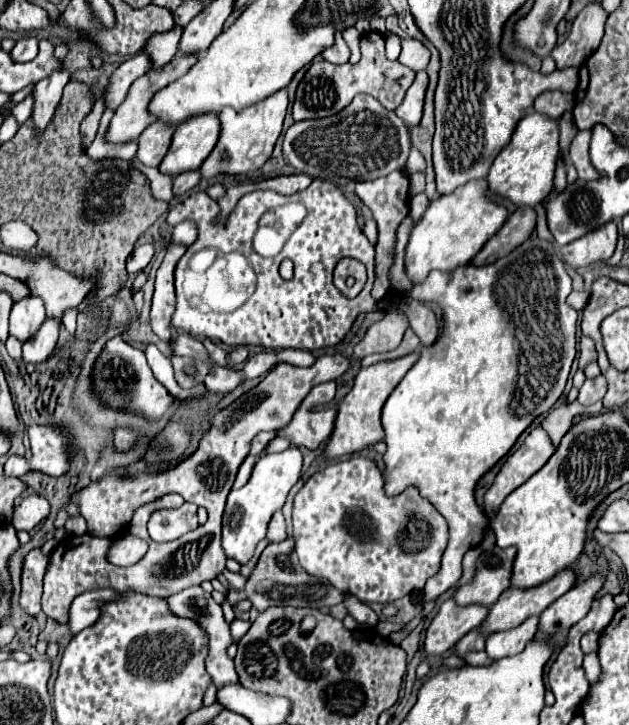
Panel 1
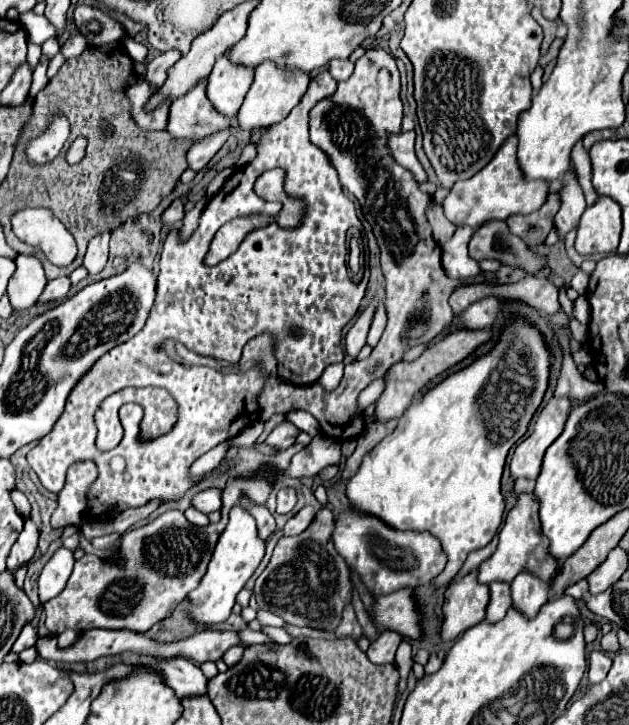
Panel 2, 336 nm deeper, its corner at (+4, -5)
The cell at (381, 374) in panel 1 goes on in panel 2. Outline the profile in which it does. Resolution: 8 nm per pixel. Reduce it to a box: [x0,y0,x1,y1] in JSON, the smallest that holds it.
[375,330,491,422]

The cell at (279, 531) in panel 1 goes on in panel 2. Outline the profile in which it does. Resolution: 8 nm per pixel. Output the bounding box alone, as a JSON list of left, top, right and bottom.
[283,506,315,536]

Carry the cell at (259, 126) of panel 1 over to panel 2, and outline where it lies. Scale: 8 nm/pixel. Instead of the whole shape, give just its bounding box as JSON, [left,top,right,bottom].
[237,62,309,130]

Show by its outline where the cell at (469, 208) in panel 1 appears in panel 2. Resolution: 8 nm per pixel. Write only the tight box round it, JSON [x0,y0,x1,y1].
[443,136,547,230]

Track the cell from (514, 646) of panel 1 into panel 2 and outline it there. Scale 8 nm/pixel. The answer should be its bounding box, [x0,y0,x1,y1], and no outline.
[511,572,549,618]

